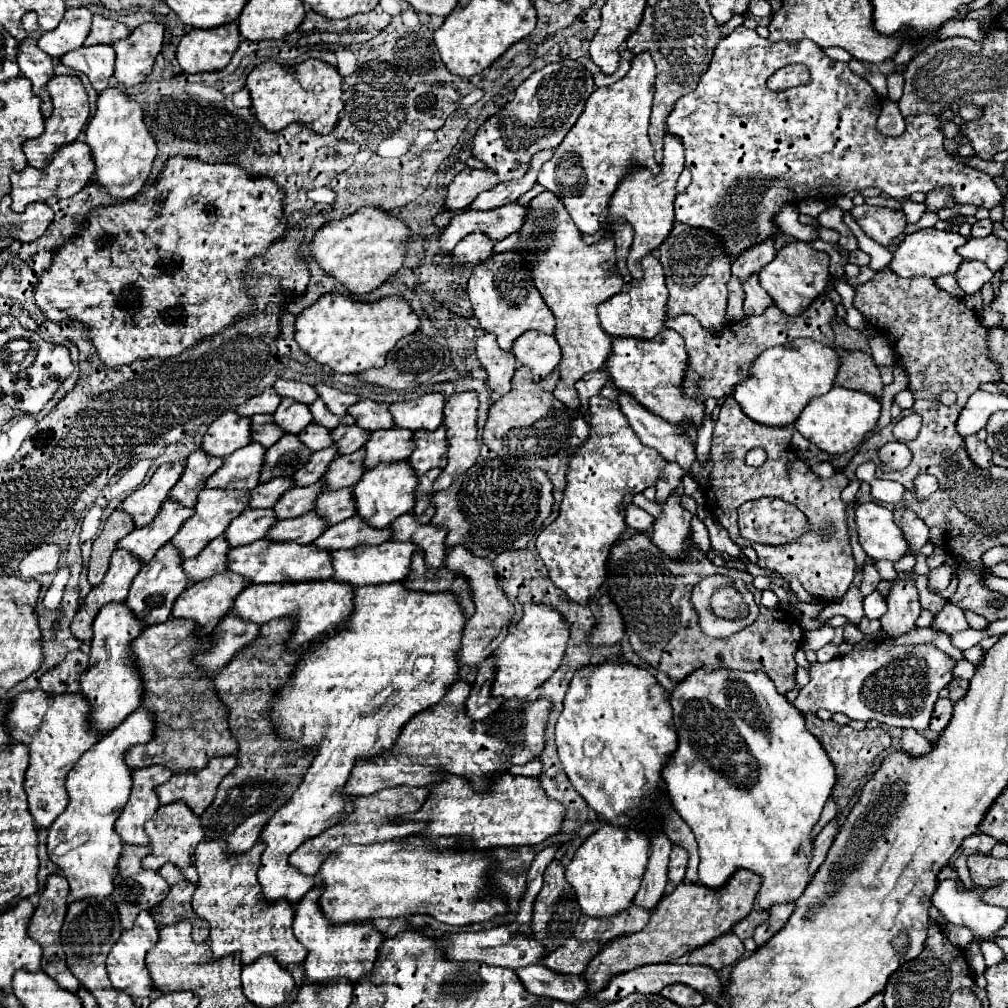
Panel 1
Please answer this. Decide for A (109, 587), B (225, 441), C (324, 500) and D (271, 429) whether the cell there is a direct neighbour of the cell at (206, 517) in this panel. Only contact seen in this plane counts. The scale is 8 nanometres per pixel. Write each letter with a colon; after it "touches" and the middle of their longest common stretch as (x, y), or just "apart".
A: apart
B: apart
C: apart
D: apart

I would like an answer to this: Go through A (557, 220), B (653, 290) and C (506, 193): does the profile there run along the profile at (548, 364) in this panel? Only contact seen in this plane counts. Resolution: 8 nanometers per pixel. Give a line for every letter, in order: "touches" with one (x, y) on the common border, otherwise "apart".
A: touches (560, 349)
B: apart
C: apart

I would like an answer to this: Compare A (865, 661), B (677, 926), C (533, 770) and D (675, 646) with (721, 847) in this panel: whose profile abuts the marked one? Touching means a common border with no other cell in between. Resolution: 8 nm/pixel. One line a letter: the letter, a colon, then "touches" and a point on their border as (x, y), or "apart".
A: touches (797, 708)
B: touches (731, 877)
C: apart
D: touches (737, 670)

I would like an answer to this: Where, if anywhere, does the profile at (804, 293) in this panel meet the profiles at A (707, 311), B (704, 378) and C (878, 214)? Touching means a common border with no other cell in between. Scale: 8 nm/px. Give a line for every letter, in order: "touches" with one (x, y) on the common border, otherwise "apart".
A: apart
B: touches (797, 313)
C: apart

